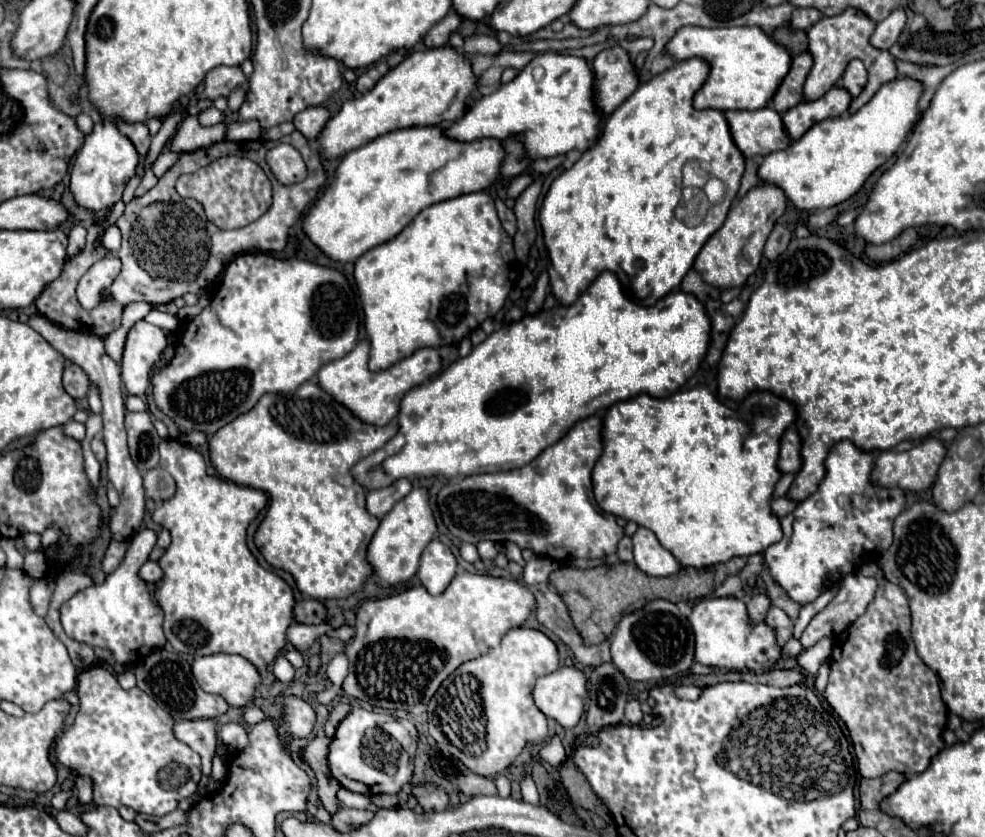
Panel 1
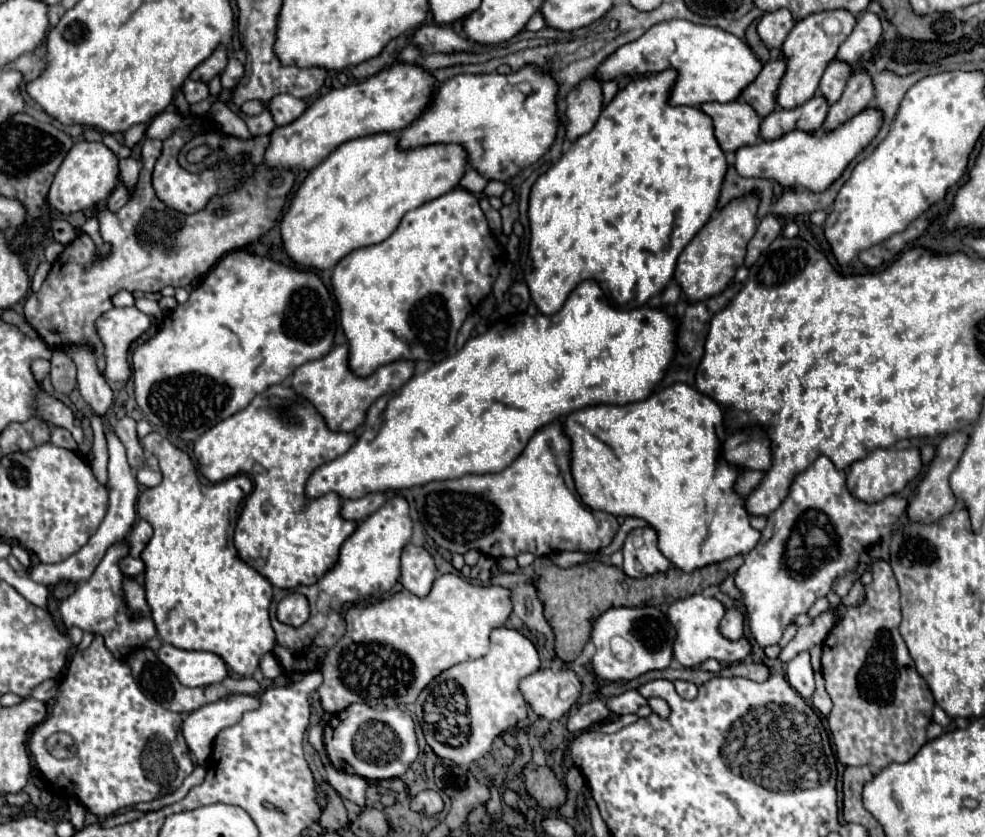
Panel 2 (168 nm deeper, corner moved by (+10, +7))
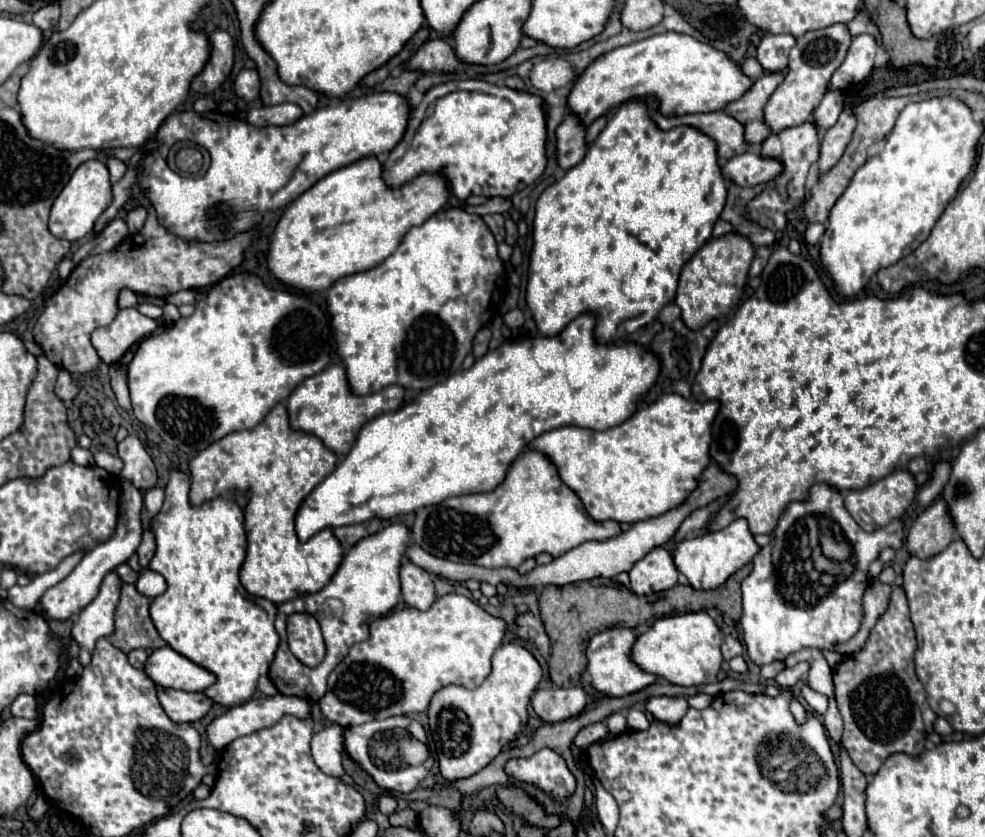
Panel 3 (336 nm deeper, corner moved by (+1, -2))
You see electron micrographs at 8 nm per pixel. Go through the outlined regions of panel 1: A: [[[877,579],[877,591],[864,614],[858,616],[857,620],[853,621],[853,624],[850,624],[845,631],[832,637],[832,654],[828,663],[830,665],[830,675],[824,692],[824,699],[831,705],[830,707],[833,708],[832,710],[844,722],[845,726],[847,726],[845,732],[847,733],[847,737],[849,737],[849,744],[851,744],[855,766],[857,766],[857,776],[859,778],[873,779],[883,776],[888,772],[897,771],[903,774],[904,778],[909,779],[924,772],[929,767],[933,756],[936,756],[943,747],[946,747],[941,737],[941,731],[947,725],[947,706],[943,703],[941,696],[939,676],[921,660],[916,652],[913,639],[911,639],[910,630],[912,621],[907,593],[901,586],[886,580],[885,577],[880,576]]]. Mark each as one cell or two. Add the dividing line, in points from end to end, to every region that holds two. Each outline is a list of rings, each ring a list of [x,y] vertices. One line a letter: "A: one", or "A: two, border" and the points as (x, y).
A: one

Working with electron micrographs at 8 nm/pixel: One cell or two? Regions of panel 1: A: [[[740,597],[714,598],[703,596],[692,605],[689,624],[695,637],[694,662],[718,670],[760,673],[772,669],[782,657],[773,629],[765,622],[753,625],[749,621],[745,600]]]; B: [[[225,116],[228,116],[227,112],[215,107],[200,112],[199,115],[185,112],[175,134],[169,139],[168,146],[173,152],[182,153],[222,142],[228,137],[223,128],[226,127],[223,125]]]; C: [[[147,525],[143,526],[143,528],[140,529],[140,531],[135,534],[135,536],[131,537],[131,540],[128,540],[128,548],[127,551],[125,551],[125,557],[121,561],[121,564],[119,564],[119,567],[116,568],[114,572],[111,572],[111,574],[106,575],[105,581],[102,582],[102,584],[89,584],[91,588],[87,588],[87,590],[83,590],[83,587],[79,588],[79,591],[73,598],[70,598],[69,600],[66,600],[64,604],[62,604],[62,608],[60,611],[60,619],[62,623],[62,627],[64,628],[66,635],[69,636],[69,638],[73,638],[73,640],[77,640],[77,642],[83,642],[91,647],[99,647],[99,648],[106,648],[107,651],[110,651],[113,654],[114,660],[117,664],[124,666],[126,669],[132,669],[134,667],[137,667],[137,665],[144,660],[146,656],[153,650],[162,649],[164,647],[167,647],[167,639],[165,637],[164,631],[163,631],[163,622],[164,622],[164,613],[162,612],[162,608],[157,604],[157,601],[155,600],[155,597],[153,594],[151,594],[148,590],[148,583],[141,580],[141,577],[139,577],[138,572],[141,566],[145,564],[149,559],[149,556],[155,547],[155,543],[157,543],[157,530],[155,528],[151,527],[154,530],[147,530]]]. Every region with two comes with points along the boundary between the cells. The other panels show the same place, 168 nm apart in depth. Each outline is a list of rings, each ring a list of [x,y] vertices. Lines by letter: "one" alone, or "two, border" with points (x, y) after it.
A: one
B: two, border (198, 115), (197, 117), (203, 125), (222, 125)
C: one

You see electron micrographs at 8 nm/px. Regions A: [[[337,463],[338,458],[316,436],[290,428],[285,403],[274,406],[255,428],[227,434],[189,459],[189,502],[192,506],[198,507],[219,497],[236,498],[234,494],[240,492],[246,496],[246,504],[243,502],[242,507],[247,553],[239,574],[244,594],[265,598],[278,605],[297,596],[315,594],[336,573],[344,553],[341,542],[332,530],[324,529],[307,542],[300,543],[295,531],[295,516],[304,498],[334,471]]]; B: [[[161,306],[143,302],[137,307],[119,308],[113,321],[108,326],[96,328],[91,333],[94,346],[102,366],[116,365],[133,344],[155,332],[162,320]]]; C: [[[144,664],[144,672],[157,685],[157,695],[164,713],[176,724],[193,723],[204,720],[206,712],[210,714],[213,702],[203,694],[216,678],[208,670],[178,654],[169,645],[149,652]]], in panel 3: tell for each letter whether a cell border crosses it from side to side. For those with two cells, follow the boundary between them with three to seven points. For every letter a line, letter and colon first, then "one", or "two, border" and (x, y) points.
A: one
B: two, border (136, 308), (145, 315), (159, 320)
C: two, border (157, 686), (161, 685), (187, 691), (202, 692)

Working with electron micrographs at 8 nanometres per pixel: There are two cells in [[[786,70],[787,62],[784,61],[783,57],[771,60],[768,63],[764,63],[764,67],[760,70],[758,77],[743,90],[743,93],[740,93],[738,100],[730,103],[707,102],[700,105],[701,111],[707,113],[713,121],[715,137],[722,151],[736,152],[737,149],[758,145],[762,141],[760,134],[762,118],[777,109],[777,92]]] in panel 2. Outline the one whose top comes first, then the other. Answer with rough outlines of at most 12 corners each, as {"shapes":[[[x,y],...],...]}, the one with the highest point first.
{"shapes":[[[783,57],[764,63],[740,93],[761,118],[777,109]],[[740,99],[707,102],[722,151],[758,145],[762,118]]]}

